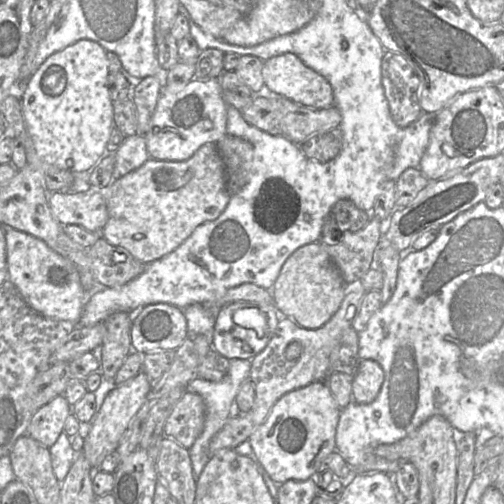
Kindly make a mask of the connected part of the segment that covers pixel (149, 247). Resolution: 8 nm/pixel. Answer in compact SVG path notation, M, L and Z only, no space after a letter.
M216 143L202 145L185 161L149 158L139 168L114 180L106 189L99 190L104 190L108 210L108 220L100 232L101 236L110 244L126 249L143 263L150 263L167 255L184 242L197 226L217 219L231 198L225 163Z

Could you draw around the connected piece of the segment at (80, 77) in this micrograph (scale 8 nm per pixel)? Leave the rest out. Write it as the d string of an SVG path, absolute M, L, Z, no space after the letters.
M81 39L49 56L27 80L22 95L22 113L39 160L70 172L93 168L102 158L114 127L113 104L108 86L107 51L97 42Z

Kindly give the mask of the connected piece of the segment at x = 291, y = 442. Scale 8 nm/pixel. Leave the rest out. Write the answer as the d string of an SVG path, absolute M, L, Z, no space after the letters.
M316 381L308 384L305 387L288 392L283 395L272 407L266 420L249 436L248 441L250 442L253 452L258 460L258 462L263 466L265 471L268 473L270 478L277 484L282 484L288 480L307 480L313 477L315 474L321 475L323 472L318 473L323 460L332 452L336 450L336 429L339 422L340 413L342 408L336 402L333 394L331 393L326 381Z

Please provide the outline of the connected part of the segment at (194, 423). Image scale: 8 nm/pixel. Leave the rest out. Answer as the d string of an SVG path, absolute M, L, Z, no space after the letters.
M185 391L168 416L163 434L189 449L201 434L205 421L206 407L203 398Z

